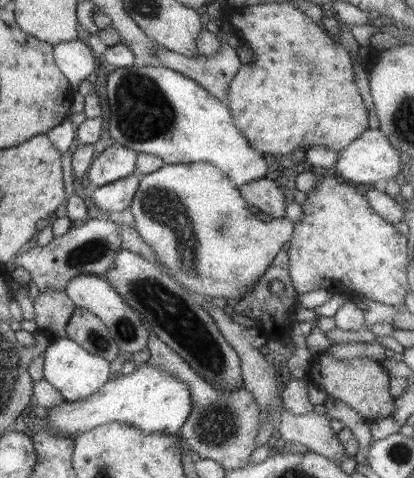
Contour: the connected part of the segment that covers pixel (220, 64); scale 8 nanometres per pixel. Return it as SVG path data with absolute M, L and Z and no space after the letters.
M221 42L218 53L214 55L192 58L166 50L154 43L154 58L155 64L194 80L215 100L228 106L226 88L241 63L236 51L226 42Z

